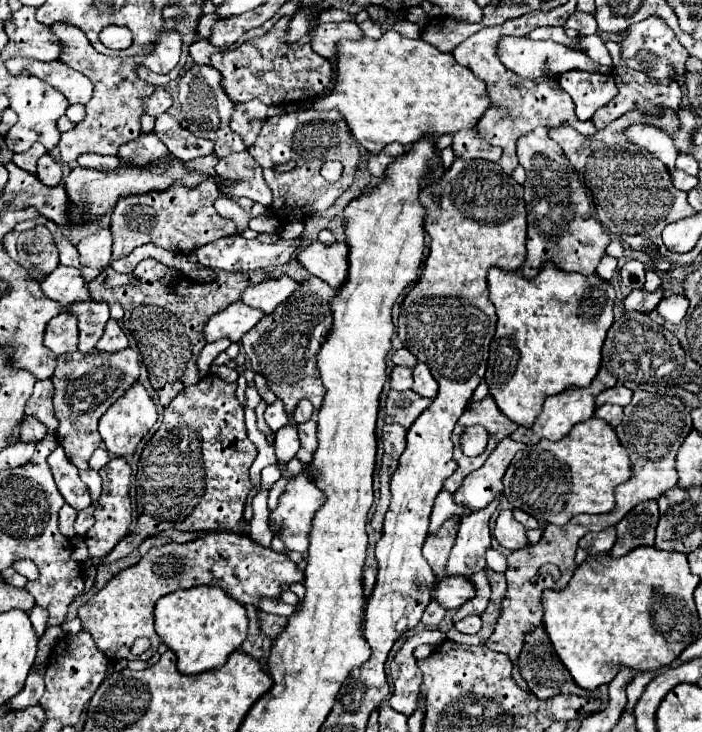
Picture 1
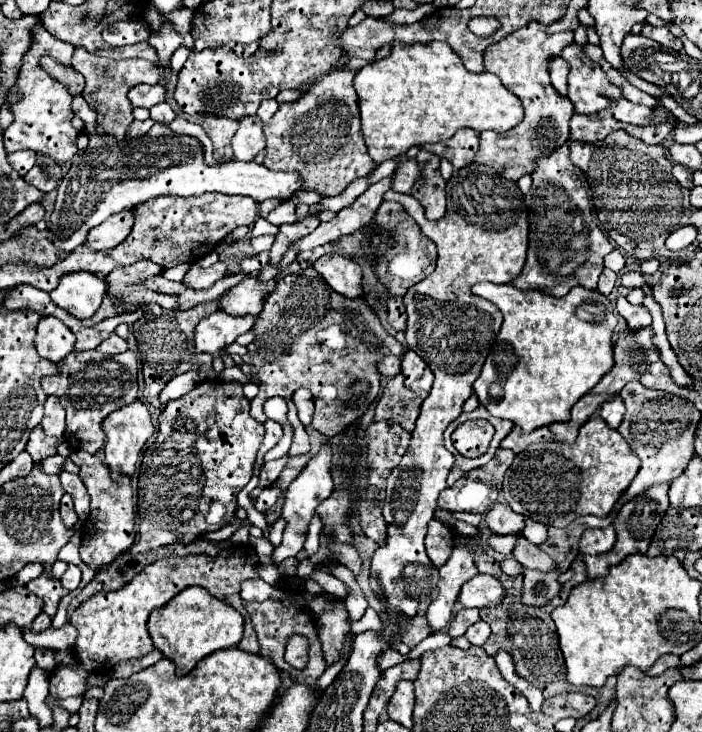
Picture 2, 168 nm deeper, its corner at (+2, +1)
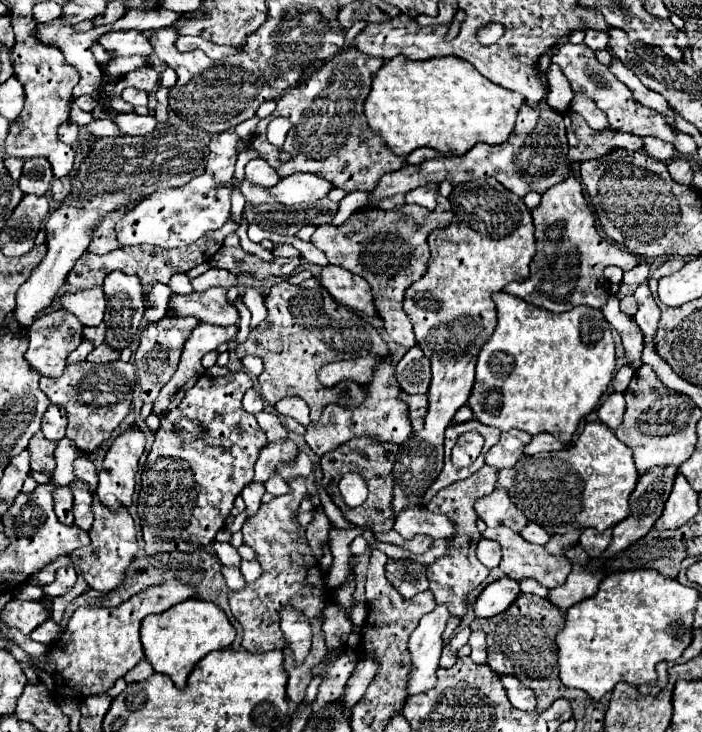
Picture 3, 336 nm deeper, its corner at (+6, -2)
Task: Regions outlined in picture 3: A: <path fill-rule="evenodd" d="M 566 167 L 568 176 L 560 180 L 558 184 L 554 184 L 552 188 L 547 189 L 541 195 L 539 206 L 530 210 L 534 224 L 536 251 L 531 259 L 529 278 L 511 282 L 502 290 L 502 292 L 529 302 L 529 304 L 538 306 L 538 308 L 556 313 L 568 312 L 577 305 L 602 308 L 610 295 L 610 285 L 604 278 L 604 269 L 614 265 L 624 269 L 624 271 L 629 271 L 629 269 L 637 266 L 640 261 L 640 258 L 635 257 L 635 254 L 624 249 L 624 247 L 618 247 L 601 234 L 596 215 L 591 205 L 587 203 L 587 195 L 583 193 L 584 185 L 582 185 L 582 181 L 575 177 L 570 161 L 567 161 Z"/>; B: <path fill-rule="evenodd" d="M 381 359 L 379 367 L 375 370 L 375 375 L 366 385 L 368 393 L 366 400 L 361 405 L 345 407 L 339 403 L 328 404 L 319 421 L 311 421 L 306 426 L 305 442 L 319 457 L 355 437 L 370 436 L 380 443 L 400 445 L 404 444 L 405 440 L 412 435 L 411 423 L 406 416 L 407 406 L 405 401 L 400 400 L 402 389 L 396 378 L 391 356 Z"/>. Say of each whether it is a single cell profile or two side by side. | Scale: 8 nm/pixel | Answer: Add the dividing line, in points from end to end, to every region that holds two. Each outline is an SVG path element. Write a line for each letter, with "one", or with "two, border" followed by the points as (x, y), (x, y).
A: one
B: one

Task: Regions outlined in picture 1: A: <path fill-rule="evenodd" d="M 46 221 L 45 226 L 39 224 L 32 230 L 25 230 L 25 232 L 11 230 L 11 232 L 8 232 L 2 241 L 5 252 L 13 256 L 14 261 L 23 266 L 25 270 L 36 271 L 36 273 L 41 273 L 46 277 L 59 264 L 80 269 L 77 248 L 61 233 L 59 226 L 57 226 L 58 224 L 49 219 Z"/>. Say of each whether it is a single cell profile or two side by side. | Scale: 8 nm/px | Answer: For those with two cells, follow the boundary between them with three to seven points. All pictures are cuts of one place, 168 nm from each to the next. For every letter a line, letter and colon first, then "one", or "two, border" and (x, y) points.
A: two, border (45, 225), (50, 231), (57, 248), (60, 263)

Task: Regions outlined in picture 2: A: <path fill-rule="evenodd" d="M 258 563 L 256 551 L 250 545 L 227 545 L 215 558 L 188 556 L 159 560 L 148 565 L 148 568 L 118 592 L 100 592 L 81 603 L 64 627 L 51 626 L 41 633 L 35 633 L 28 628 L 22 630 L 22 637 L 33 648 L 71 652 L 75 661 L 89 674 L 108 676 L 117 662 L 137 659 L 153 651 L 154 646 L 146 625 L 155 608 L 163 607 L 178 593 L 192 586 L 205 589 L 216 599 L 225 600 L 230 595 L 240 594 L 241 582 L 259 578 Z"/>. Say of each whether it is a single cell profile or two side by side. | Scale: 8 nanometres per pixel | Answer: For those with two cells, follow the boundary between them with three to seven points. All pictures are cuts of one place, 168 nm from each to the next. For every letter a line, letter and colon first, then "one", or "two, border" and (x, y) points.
A: two, border (68, 623), (76, 631), (71, 652)

